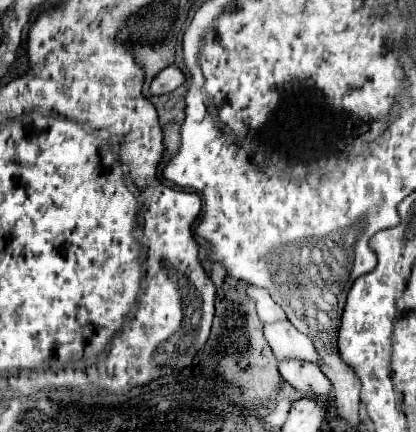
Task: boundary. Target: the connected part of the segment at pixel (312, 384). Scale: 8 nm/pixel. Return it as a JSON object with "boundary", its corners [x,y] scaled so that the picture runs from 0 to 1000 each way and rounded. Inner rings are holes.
{"boundary":[[[692,829],[683,838],[668,838],[668,856],[673,856],[673,870],[712,903],[726,903],[745,917],[798,921],[798,889],[760,843]]]}

